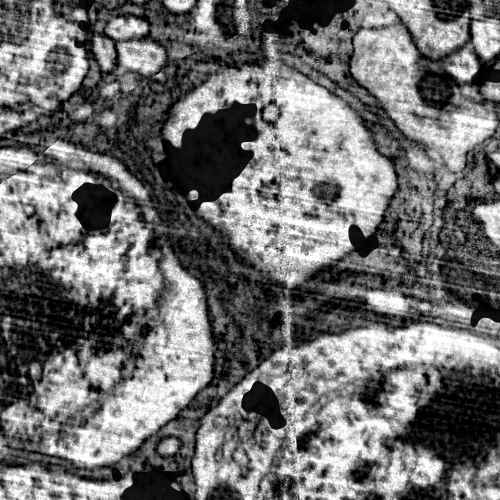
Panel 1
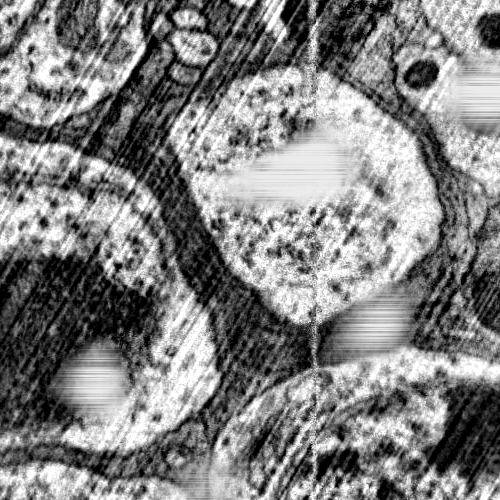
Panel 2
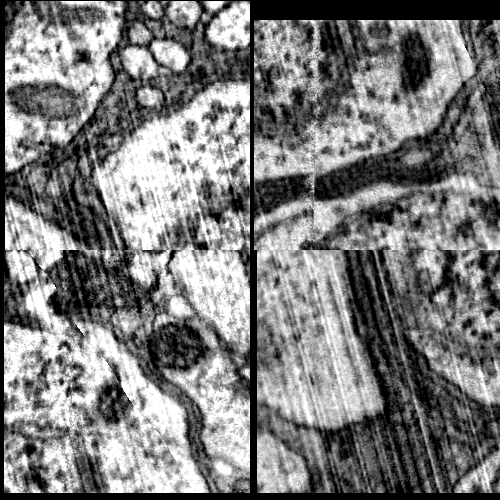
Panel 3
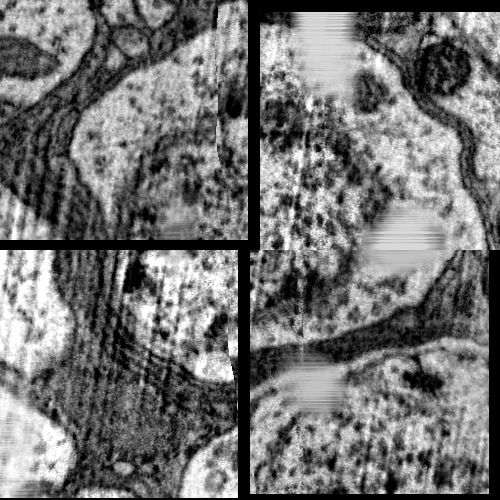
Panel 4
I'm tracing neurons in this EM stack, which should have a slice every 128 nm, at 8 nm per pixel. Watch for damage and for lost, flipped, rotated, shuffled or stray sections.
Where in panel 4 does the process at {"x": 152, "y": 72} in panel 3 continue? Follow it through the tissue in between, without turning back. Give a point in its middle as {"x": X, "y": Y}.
{"x": 117, "y": 7}

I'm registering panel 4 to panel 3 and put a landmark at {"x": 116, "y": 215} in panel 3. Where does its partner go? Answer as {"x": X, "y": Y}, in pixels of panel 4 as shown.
{"x": 109, "y": 172}

